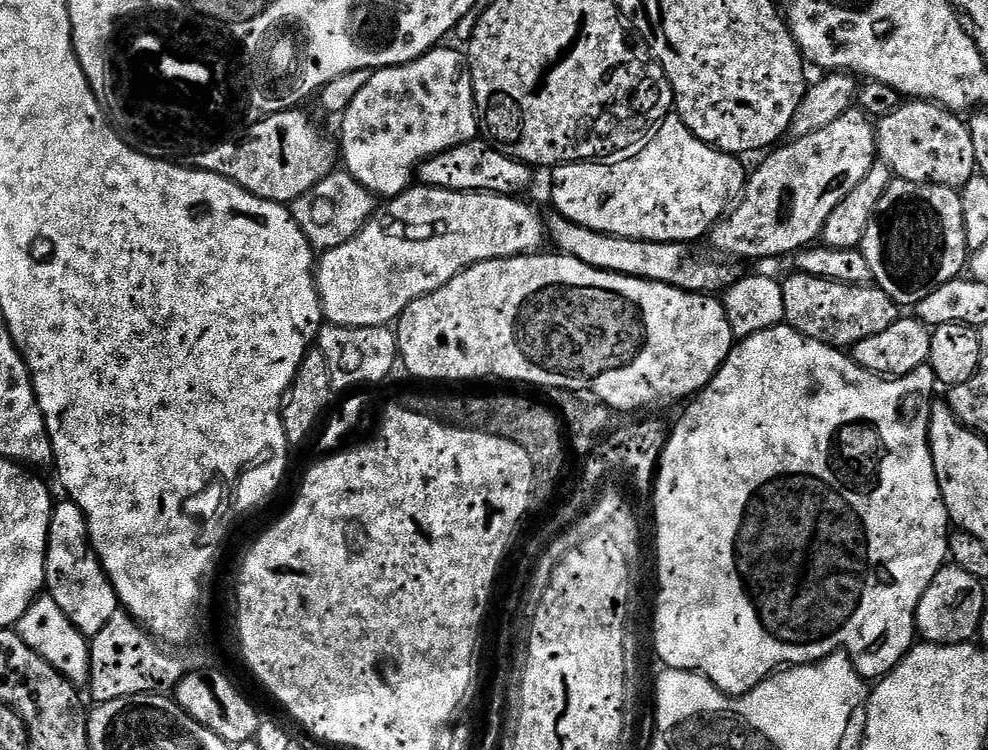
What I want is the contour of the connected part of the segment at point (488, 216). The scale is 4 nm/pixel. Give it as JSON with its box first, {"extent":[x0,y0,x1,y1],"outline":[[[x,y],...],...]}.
{"extent":[314,186,546,328],"outline":[[[423,186],[407,188],[399,196],[391,197],[385,203],[388,205],[385,208],[383,205],[376,215],[368,221],[368,225],[354,238],[350,238],[350,242],[346,242],[337,248],[327,249],[319,257],[318,267],[315,269],[314,275],[316,289],[320,294],[320,307],[323,319],[329,324],[337,324],[343,328],[378,328],[388,326],[399,320],[401,314],[410,306],[410,302],[414,302],[442,286],[446,286],[446,282],[450,282],[450,278],[454,278],[464,268],[474,266],[483,260],[497,260],[507,256],[526,256],[539,253],[543,249],[540,247],[543,246],[544,240],[546,244],[544,221],[541,213],[536,213],[530,205],[523,204],[522,201],[523,199],[514,196],[500,196],[496,192],[451,192],[441,188],[425,188]]]}

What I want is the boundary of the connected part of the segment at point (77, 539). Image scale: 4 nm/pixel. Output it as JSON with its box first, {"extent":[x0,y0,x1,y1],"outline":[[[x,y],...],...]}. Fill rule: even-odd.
{"extent":[44,499,120,637],"outline":[[[70,499],[53,503],[50,530],[48,531],[48,553],[44,563],[44,579],[47,595],[62,606],[66,614],[83,636],[94,637],[109,622],[120,608],[114,586],[96,557],[92,542],[88,538],[89,520],[84,509]]]}

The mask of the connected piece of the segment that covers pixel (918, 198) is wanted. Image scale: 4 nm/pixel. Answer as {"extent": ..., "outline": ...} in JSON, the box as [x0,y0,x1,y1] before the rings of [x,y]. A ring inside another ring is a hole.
{"extent":[860,178,970,307],"outline":[[[896,178],[875,207],[876,217],[868,223],[860,249],[871,268],[875,285],[899,307],[915,307],[938,287],[957,279],[965,271],[969,263],[970,251],[964,233],[960,199],[961,193],[954,188],[941,184],[910,183]]]}

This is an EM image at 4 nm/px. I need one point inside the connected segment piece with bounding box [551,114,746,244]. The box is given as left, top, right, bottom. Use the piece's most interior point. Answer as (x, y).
(695, 186)

